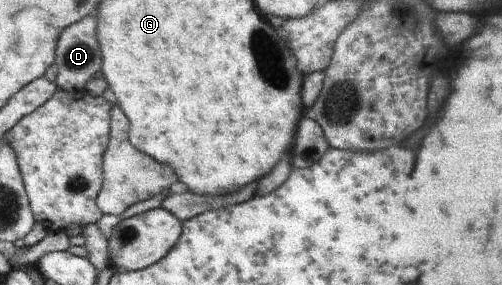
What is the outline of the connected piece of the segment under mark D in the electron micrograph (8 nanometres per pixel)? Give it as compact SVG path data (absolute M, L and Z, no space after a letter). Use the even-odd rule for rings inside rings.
M95 16L83 18L75 26L67 28L67 34L59 38L55 53L57 64L56 86L64 91L84 90L85 84L102 68L101 52L95 38Z

